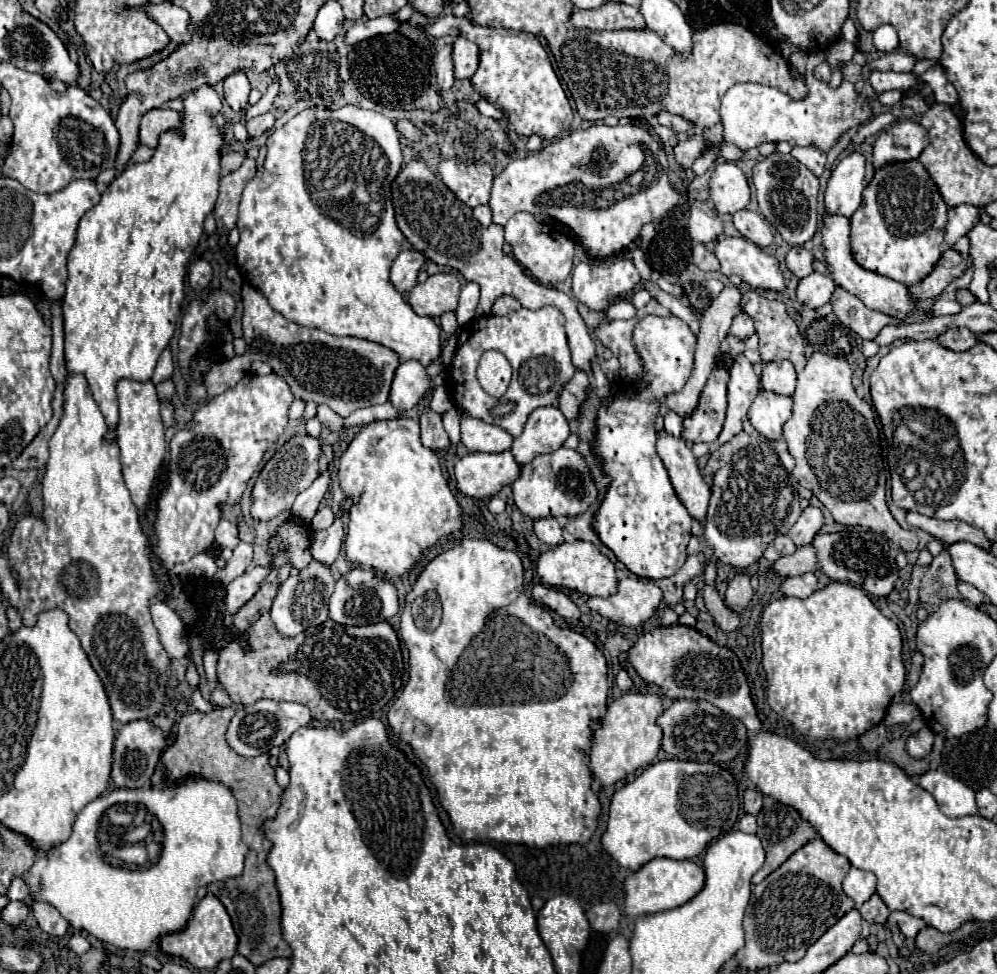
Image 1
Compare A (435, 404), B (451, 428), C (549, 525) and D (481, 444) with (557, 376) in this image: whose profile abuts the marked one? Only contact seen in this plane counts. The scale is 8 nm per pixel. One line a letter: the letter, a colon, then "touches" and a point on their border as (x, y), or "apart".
A: touches (448, 395)
B: touches (458, 408)
C: apart
D: touches (489, 424)

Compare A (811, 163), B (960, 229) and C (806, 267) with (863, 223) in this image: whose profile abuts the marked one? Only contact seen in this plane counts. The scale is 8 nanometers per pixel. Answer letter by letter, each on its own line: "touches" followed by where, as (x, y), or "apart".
A: apart
B: touches (945, 227)
C: apart

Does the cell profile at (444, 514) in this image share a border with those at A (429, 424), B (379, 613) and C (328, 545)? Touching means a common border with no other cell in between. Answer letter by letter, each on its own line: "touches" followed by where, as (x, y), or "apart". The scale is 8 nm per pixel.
A: touches (420, 439)
B: touches (373, 572)
C: touches (346, 517)

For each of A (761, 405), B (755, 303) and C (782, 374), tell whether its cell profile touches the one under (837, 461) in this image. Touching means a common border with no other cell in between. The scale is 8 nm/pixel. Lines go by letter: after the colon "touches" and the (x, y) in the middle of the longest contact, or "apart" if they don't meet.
A: touches (790, 416)
B: touches (804, 366)
C: touches (795, 384)

